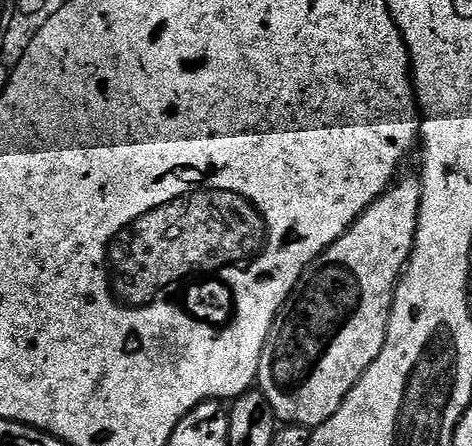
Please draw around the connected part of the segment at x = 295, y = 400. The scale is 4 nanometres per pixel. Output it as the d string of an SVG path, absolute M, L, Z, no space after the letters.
M399 176L394 184L386 190L382 196L377 197L368 208L363 211L356 219L356 223L352 223L352 227L340 239L336 239L336 243L332 243L311 263L304 271L302 278L298 280L298 285L294 288L290 298L287 299L285 305L282 306L282 312L274 321L274 326L270 329L270 334L266 340L264 351L260 355L260 367L258 368L257 388L266 396L268 403L272 403L272 411L279 422L287 425L309 425L317 427L324 424L328 419L332 419L332 415L336 415L336 411L344 403L344 399L352 391L352 387L364 375L364 371L368 371L368 367L376 359L376 355L380 355L380 351L386 342L386 332L388 331L388 323L390 322L390 308L394 302L394 292L398 286L398 278L402 276L402 270L410 261L410 256L414 250L414 240L416 239L416 227L418 226L418 212L420 211L420 203L422 202L422 183L417 176L405 177Z

